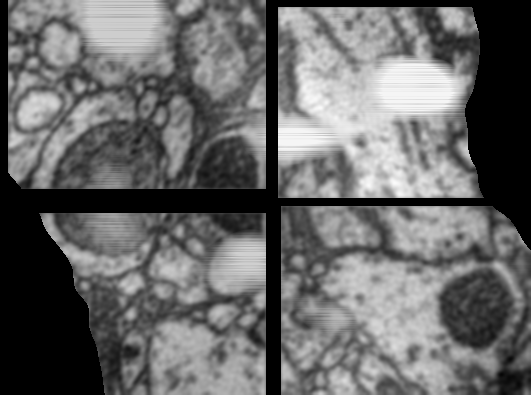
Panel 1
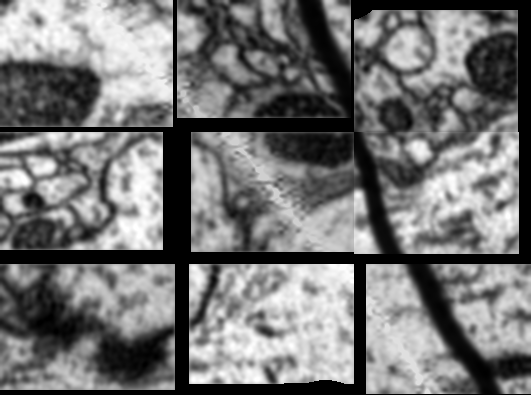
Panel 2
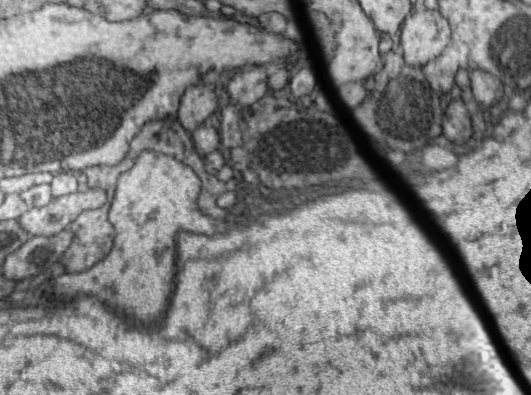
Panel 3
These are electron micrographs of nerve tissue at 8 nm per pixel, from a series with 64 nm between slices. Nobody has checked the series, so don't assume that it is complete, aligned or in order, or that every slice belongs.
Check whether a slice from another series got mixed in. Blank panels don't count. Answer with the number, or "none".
none

